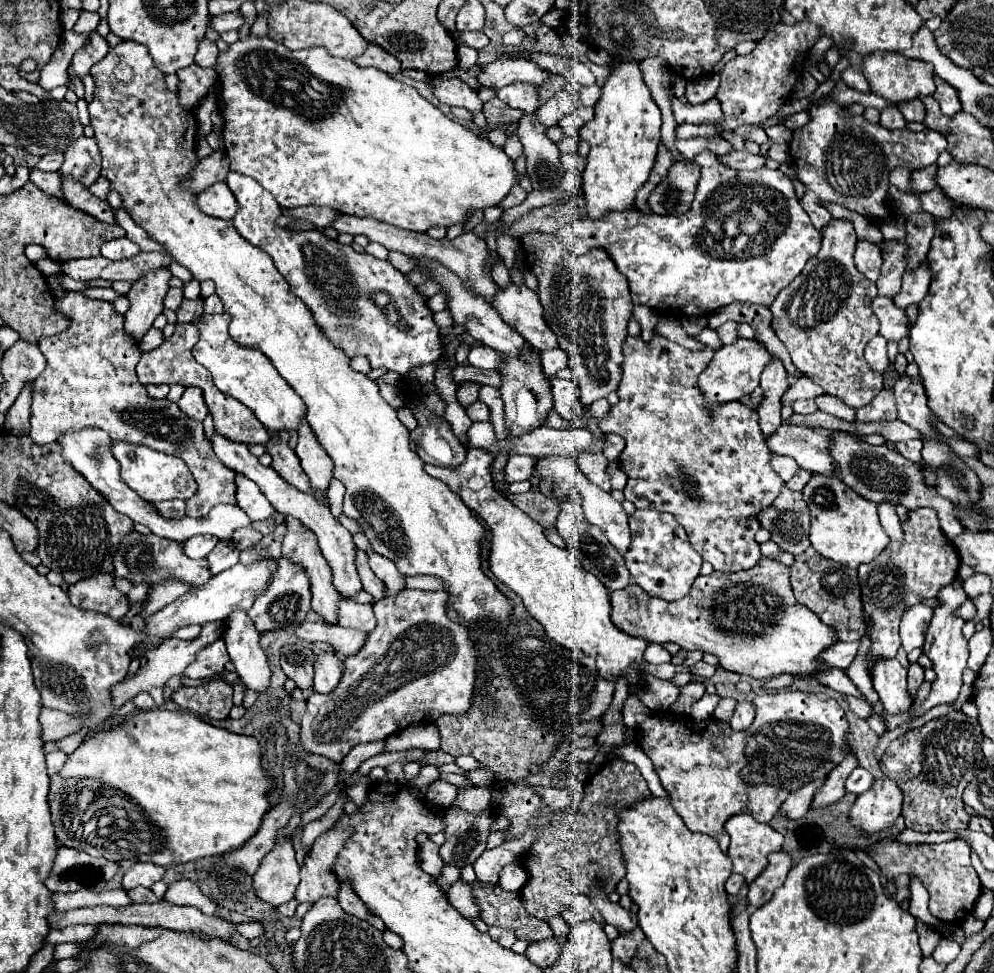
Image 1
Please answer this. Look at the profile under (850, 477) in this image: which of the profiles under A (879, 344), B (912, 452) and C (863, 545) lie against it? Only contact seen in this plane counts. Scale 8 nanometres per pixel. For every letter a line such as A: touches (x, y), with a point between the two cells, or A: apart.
A: apart
B: touches (903, 456)
C: touches (853, 490)

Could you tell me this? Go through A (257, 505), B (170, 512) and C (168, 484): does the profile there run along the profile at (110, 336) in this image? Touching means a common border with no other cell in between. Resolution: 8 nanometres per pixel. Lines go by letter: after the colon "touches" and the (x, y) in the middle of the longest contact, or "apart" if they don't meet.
A: touches (235, 488)
B: touches (185, 507)
C: touches (167, 453)

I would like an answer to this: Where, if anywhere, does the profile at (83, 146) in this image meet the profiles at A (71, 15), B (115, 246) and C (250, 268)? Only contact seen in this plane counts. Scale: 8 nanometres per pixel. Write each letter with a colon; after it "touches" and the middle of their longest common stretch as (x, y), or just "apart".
A: apart
B: apart
C: touches (100, 155)

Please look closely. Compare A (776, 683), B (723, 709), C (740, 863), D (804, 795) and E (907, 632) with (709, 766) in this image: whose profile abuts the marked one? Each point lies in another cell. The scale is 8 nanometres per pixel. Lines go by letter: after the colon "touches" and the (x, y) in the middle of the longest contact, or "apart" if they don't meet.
A: touches (777, 690)
B: touches (720, 720)
C: touches (735, 814)
D: touches (798, 788)
E: apart

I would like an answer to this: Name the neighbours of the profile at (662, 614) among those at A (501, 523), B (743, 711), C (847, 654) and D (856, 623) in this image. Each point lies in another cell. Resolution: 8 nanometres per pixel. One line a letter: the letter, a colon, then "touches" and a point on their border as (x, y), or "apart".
A: touches (619, 628)
B: apart
C: touches (821, 652)
D: touches (809, 608)

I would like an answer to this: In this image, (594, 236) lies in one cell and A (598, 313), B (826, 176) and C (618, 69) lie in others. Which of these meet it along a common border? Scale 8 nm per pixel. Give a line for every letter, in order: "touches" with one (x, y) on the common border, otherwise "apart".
A: touches (608, 254)
B: touches (809, 216)
C: touches (609, 213)

